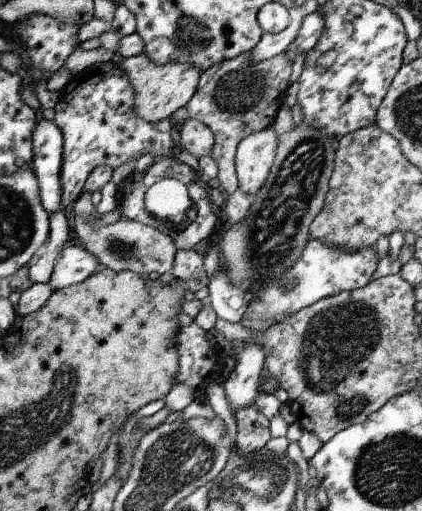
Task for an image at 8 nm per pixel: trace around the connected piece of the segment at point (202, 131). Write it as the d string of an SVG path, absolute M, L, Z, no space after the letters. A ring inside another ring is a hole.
M188 118L179 129L183 149L197 159L211 153L214 136L210 128L201 121Z

